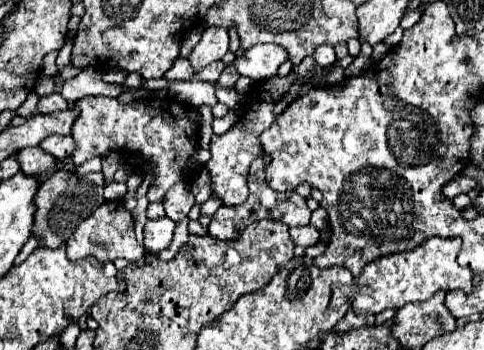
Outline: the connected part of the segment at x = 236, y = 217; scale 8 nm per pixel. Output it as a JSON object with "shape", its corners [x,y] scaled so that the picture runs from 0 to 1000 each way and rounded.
{"shape":[[[535,449],[527,454],[527,466],[519,466],[519,494],[514,494],[514,563],[510,563],[510,580],[494,586],[494,591],[452,591],[448,609],[440,614],[436,626],[436,643],[432,643],[432,671],[444,677],[444,683],[486,683],[486,666],[502,660],[502,649],[527,637],[527,631],[539,631],[539,626],[568,626],[568,631],[581,631],[597,649],[626,649],[638,637],[638,620],[643,620],[643,597],[634,591],[634,569],[622,563],[618,551],[568,551],[556,540],[552,517],[548,517],[548,494],[543,494],[543,471],[548,471],[552,449]]]}

